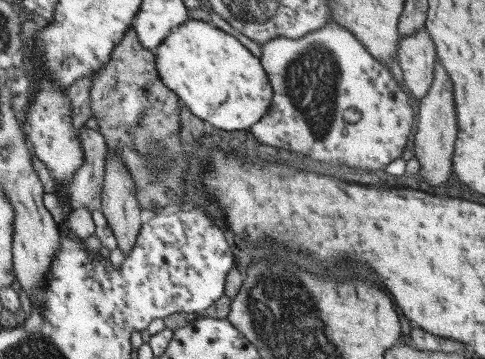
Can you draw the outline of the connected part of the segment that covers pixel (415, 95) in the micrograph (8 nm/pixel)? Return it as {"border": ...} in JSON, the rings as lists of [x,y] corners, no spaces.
{"border":[[[423,28],[413,31],[398,42],[396,52],[404,89],[414,102],[431,86],[435,66],[435,46]]]}

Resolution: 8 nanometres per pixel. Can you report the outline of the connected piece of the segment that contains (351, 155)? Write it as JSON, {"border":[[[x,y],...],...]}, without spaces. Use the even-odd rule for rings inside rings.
{"border":[[[331,18],[319,28],[319,30],[313,30],[306,36],[301,38],[275,38],[267,42],[267,44],[261,46],[261,59],[263,66],[266,67],[267,74],[270,75],[270,82],[274,88],[274,101],[271,105],[271,110],[267,112],[267,115],[261,118],[261,121],[253,125],[250,129],[259,141],[265,142],[265,144],[271,146],[277,146],[277,148],[285,148],[289,151],[295,151],[301,153],[303,156],[311,156],[311,159],[321,160],[321,162],[336,162],[340,161],[352,168],[361,168],[365,170],[377,170],[377,168],[385,168],[391,160],[400,158],[402,150],[405,148],[407,141],[407,135],[410,130],[413,129],[413,121],[416,116],[415,107],[409,100],[404,89],[398,84],[387,67],[383,66],[381,62],[377,62],[367,50],[361,46],[361,42],[349,30],[345,30],[343,26],[337,26]]]}

